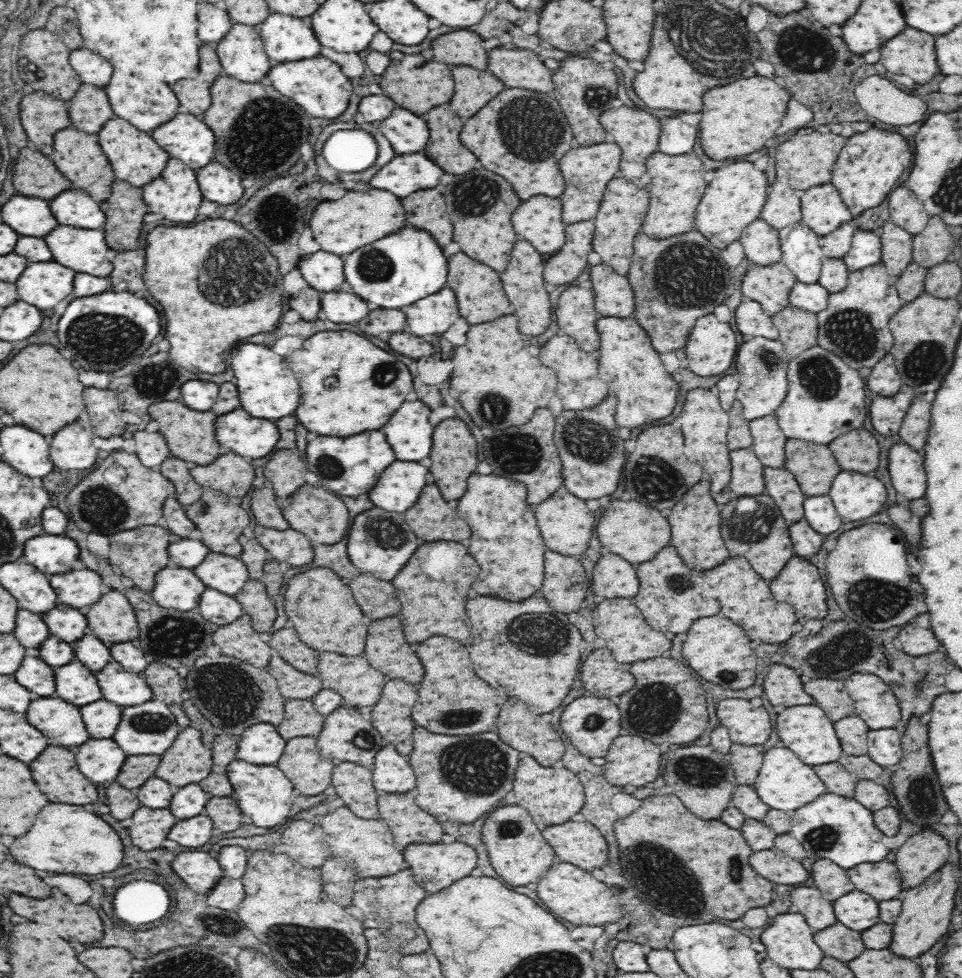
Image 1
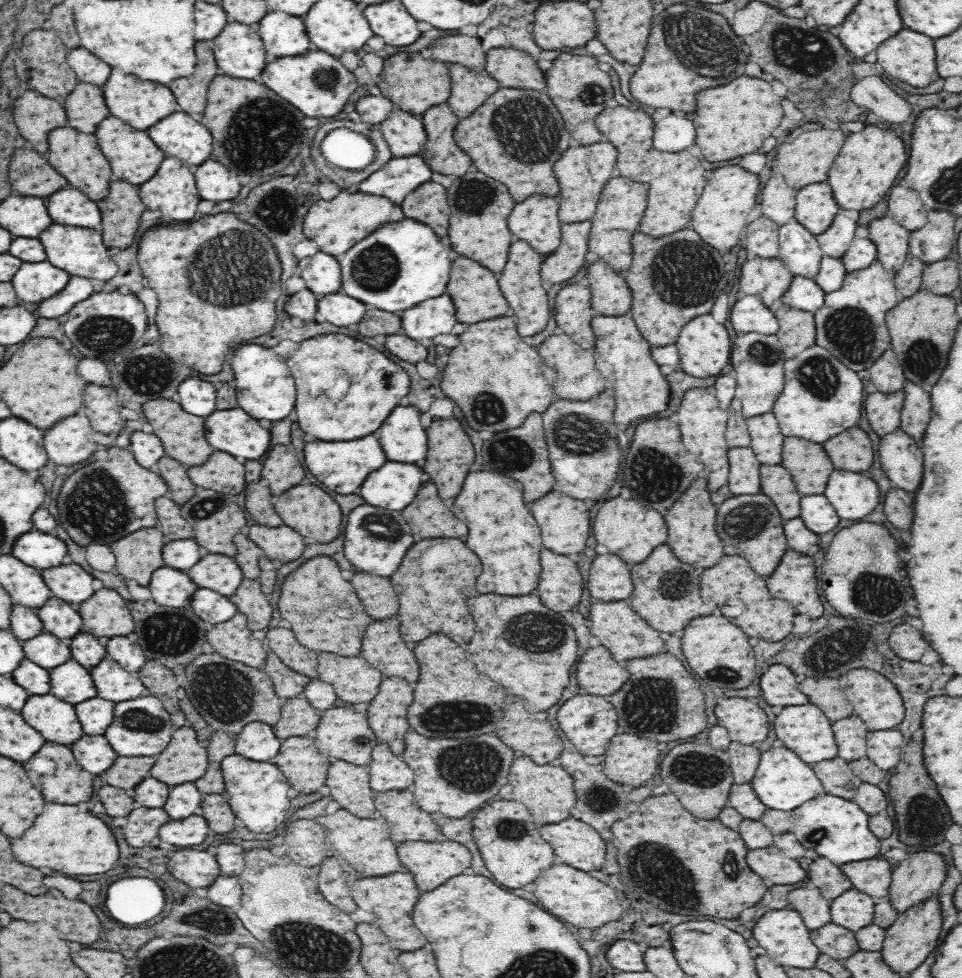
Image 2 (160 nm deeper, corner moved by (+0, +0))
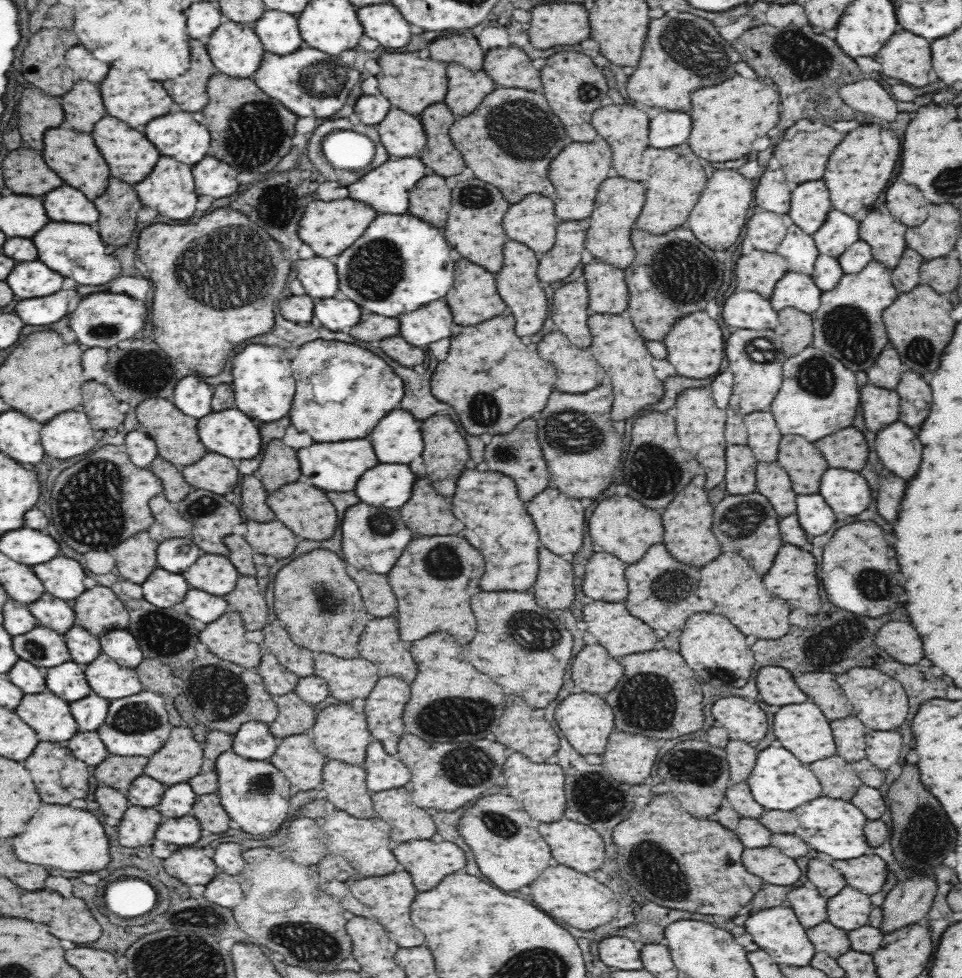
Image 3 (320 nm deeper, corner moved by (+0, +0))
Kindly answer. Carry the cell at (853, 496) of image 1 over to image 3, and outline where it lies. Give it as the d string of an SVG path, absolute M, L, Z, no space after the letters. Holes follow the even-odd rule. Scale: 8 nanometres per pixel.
M828 468L828 472L822 476L820 494L828 506L834 508L834 512L848 516L856 516L866 510L872 500L870 486L860 474L834 468Z

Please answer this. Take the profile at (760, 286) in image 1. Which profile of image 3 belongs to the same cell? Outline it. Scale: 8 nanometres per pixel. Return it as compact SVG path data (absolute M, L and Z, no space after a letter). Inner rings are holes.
M754 249L748 255L740 255L735 264L736 288L756 291L768 299L776 282L788 270L788 263L780 254Z

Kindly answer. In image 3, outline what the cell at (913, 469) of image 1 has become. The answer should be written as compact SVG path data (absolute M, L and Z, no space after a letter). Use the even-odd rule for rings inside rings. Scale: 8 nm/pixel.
M894 422L876 434L876 452L884 466L900 478L912 478L922 460L922 444L904 422Z

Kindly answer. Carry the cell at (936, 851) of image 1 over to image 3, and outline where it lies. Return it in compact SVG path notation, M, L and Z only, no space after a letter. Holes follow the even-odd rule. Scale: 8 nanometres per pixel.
M932 874L914 875L909 880L896 883L881 907L882 922L880 931L883 935L903 929L908 924L916 924L926 918L938 883Z

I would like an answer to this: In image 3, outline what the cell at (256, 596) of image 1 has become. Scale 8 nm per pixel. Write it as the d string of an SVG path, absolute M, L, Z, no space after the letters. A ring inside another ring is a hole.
M241 575L234 590L223 598L242 617L245 630L262 630L268 625L268 604L255 576Z

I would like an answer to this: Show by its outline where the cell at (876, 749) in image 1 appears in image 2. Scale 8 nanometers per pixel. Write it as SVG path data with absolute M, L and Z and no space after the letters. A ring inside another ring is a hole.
M897 728L867 732L867 758L886 772L894 768L899 761L902 734Z

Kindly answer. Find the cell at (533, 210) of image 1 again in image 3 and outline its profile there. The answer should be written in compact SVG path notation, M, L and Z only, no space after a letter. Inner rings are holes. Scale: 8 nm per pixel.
M528 194L522 202L508 208L504 216L504 230L512 240L518 240L534 252L548 252L554 246L556 216L550 198Z

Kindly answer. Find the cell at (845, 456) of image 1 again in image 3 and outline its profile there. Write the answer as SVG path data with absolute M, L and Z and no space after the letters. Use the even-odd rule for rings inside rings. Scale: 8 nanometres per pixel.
M844 428L814 444L824 454L830 468L862 470L868 460L868 443L856 428Z

